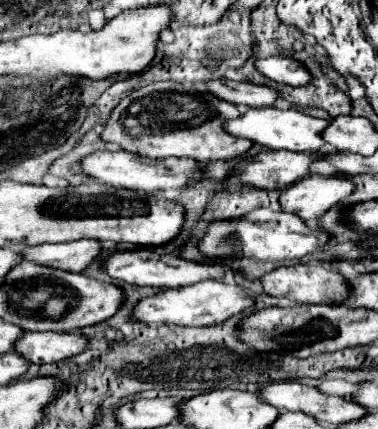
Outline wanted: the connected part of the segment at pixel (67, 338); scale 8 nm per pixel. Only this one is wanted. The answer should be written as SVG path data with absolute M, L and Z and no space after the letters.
M80 330L44 334L26 332L26 336L20 338L20 342L16 344L16 350L32 364L54 364L82 354L86 346L88 338Z

